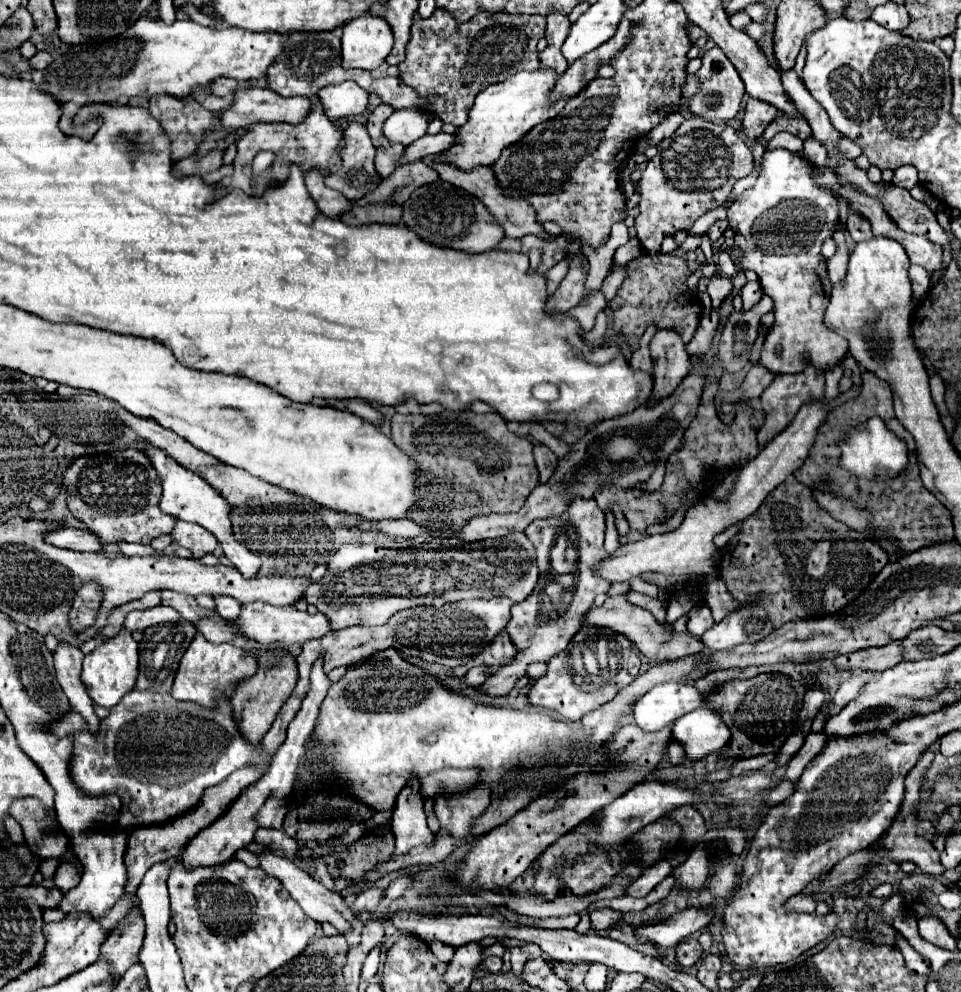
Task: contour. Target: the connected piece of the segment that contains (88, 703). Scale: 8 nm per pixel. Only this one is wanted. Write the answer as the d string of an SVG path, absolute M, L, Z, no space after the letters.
M58 642L58 648L54 650L54 668L56 668L56 678L58 684L62 686L64 694L68 696L70 704L86 718L90 728L98 730L100 718L92 710L92 698L88 696L80 672L82 672L82 658L84 654L80 648L74 648L66 642Z

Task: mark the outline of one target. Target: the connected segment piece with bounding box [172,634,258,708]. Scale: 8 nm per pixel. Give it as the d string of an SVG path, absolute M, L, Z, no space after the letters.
M196 634L192 644L188 646L188 650L184 652L184 656L180 660L180 666L178 666L174 684L172 684L172 696L176 700L190 700L204 708L212 708L214 698L216 698L214 692L220 690L220 692L228 694L228 698L230 698L230 694L236 688L236 680L252 676L256 672L256 664L258 664L256 658L246 654L244 650L238 650L232 644L216 646L216 644L208 642L204 636Z

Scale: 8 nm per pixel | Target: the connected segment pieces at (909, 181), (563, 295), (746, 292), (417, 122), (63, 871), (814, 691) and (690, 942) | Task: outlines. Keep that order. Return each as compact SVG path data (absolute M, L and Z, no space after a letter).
M900 166L898 170L894 170L894 178L892 182L900 188L914 188L918 186L918 174L914 166Z
M574 254L570 258L568 274L548 302L548 310L564 312L578 306L580 300L586 296L586 276L586 256Z
M746 282L742 292L740 292L740 296L744 300L744 308L748 310L750 306L754 306L762 298L762 288L760 288L758 282Z
M400 110L392 112L392 116L384 122L384 136L390 142L398 142L402 146L412 144L428 130L428 116L416 110Z
M64 862L58 866L56 876L54 876L54 884L58 888L62 888L62 892L68 892L70 888L74 888L80 882L80 866L72 864L72 862Z
M820 686L810 688L810 690L806 692L806 696L804 696L804 708L802 708L802 716L804 716L804 718L808 718L808 720L814 720L814 716L818 714L818 710L820 710L822 702L824 702L824 694L822 694Z
M694 938L686 939L678 944L676 956L683 967L690 968L699 962L702 956L702 946Z

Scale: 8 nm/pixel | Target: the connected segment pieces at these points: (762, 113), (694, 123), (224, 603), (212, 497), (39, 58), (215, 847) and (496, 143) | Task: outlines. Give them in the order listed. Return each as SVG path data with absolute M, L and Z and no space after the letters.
M748 98L746 102L746 114L742 118L742 126L748 134L748 138L762 136L764 128L778 116L778 110L772 104L764 104L762 100Z
M688 118L682 126L658 144L658 154L648 160L638 180L638 216L634 218L636 236L646 254L656 256L662 240L678 230L688 230L698 216L718 208L738 178L750 174L754 158L738 132L724 122Z
M214 596L214 604L216 604L216 612L224 620L234 620L240 614L240 602L232 600L230 596Z
M146 444L144 454L148 454L148 460L152 462L154 470L158 472L158 478L162 482L162 498L160 498L160 510L174 516L176 520L184 520L184 522L194 522L200 524L202 528L206 528L208 532L212 532L218 542L222 544L224 556L240 570L244 572L244 576L254 576L260 568L260 558L256 554L252 554L244 544L238 544L234 534L232 534L232 526L228 520L230 514L230 504L204 480L200 478L196 472L184 468L182 464L174 462L170 456L166 456L162 450L154 448L152 444Z
M36 52L32 58L30 58L30 64L36 68L36 70L44 70L48 64L52 62L52 56L48 52Z
M318 656L318 660L312 664L312 670L310 670L310 690L304 696L300 710L292 718L292 722L288 726L288 736L286 736L284 744L276 750L268 774L262 776L256 784L250 784L248 788L244 788L240 798L214 824L204 828L196 838L192 838L192 842L188 842L188 846L182 854L184 864L194 868L194 866L214 866L214 864L228 862L234 858L236 850L254 842L254 834L258 828L284 830L284 816L288 812L288 796L294 786L292 780L294 780L296 764L298 764L300 756L304 754L306 738L314 730L318 708L328 692L328 686L330 686L330 680L322 670L322 656Z
M538 68L532 72L520 70L508 80L492 84L486 90L482 90L474 100L474 106L468 114L468 122L456 134L456 144L448 152L444 152L442 160L466 170L478 164L482 166L494 164L502 148L520 140L536 124L554 118L570 100L570 96L562 96L552 102L552 88L556 80L558 74L554 68Z

